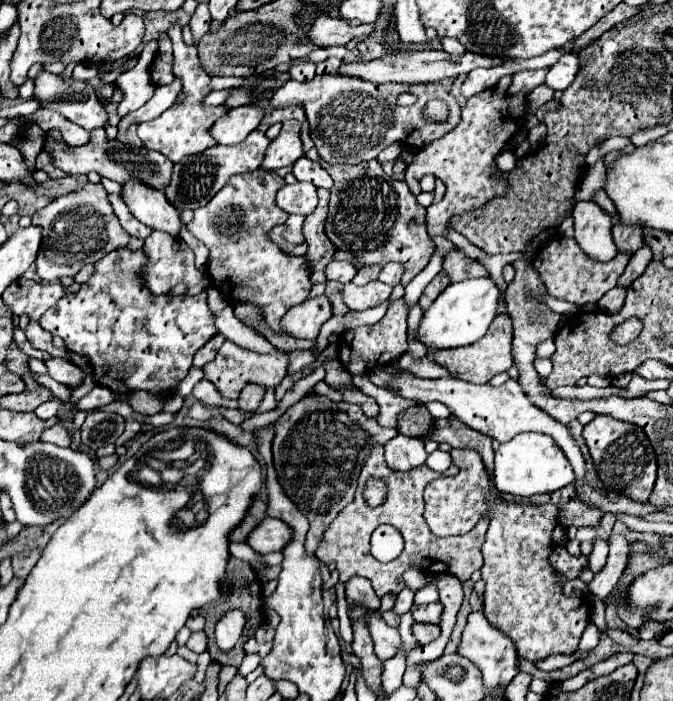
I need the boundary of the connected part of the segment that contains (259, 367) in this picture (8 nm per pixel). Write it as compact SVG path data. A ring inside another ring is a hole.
M224 340L222 348L216 352L216 358L212 362L208 362L202 370L204 370L204 378L210 380L224 398L236 400L246 382L258 382L258 384L264 384L270 388L278 386L282 382L282 378L286 376L286 354L280 352L278 356L266 356L266 354L246 350L230 340Z

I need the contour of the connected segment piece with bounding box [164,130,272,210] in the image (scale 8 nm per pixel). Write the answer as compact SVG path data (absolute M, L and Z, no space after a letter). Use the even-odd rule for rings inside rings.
M254 130L250 132L250 136L238 144L238 146L212 146L200 154L194 154L194 156L188 156L186 160L178 162L174 166L174 180L170 182L170 186L164 190L166 198L176 206L184 206L184 208L200 208L204 206L234 174L242 174L242 172L252 172L252 170L258 170L264 156L266 156L266 150L270 146L270 138L260 132L260 130Z

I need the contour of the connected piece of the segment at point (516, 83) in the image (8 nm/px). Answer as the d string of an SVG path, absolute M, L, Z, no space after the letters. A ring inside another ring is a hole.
M548 68L542 70L520 70L514 74L512 84L510 84L510 92L526 92L526 90L534 90L536 86L540 86L546 78Z

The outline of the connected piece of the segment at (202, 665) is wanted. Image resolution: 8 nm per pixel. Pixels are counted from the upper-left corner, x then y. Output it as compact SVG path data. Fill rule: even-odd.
M204 652L199 656L198 661L196 662L197 671L194 676L194 680L198 683L203 682L203 678L205 679L206 670L209 664L212 662L210 654L208 652Z

